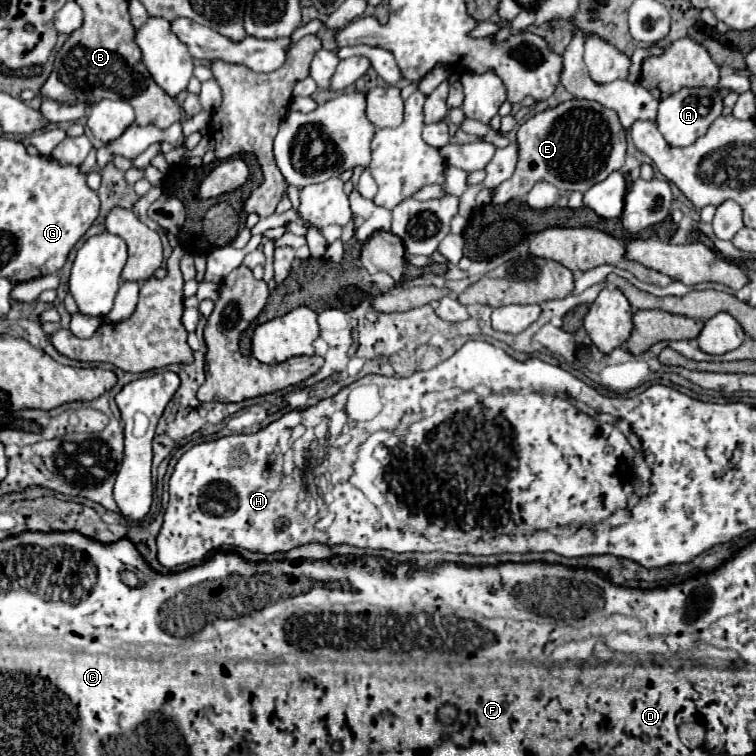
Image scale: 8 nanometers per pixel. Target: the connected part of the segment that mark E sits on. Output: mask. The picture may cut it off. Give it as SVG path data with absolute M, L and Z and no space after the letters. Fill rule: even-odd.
M573 98L555 108L531 116L517 130L519 162L509 180L505 180L495 196L493 204L507 204L509 200L525 198L537 182L551 182L567 192L585 192L597 182L605 180L611 172L619 170L625 162L625 128L613 110L603 108L597 102ZM583 150L583 164L581 164Z

